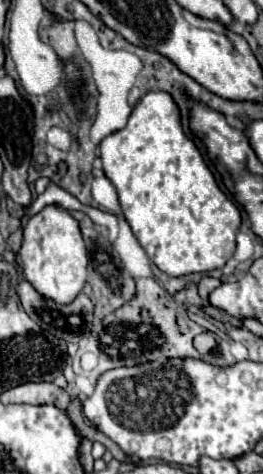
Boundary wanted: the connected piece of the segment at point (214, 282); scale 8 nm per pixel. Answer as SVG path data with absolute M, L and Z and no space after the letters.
M205 275L205 277L199 281L199 295L201 295L203 299L207 299L207 293L211 293L211 289L215 289L215 287L219 287L219 285L221 285L219 279Z

